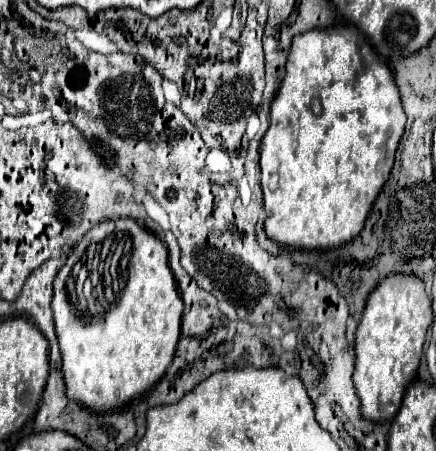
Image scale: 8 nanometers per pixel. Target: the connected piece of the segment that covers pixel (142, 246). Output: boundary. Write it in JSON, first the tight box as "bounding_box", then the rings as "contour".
{"bounding_box":[52,218,184,412],"contour":[[[132,218],[106,220],[98,226],[104,228],[90,230],[90,236],[72,250],[68,262],[58,272],[52,310],[62,352],[66,396],[94,412],[116,412],[154,388],[172,364],[180,340],[184,304],[168,264],[168,248],[158,236]]]}

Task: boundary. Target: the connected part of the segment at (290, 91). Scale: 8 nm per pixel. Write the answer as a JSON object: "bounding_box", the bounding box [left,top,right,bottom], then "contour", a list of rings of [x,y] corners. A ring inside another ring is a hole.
{"bounding_box":[260,26,406,250],"contour":[[[334,26],[330,30],[308,30],[304,34],[298,34],[292,40],[292,48],[290,48],[290,56],[286,62],[286,76],[276,92],[276,98],[272,102],[270,108],[270,126],[262,138],[262,146],[260,146],[260,184],[264,190],[264,210],[266,210],[266,220],[264,220],[264,232],[270,240],[284,244],[284,246],[292,246],[292,248],[302,248],[302,250],[326,250],[326,248],[338,248],[348,244],[352,238],[358,236],[358,232],[362,230],[368,212],[378,196],[378,192],[382,190],[384,182],[390,176],[392,164],[394,164],[394,156],[396,156],[396,148],[398,142],[402,138],[404,132],[404,124],[406,124],[406,114],[402,108],[402,100],[400,100],[400,92],[398,86],[394,82],[394,76],[390,72],[390,68],[378,60],[378,56],[374,54],[374,50],[370,48],[370,44],[366,44],[366,38],[362,36],[362,32],[358,32],[358,28],[354,26]],[[318,98],[322,102],[322,112],[316,116],[312,112],[312,100]]]}

